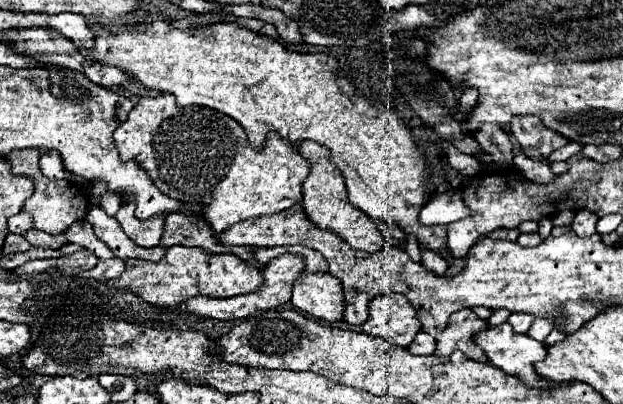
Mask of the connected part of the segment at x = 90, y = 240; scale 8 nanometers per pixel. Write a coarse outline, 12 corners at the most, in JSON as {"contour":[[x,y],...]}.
{"contour":[[86,220],[66,230],[70,242],[100,258],[114,258],[110,248],[94,236]]}

